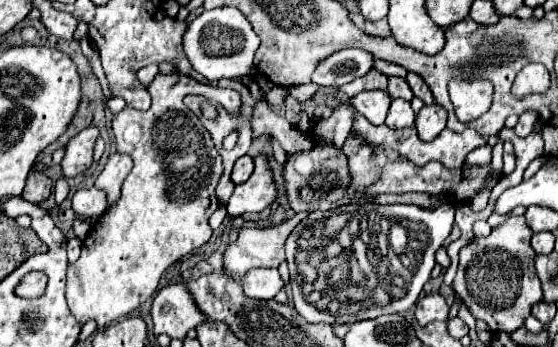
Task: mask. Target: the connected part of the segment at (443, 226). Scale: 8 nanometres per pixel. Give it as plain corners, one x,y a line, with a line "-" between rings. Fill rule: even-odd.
443,203
435,209
421,209
417,205
377,205
379,207
379,213
383,217
393,217
391,221
391,227
389,227
389,245
391,249
397,253
397,255
409,255
411,253
411,261
415,261
415,275
409,283
409,289
407,293
401,297
401,299
395,299
391,301
389,305
385,307
375,307
375,309
365,309
365,311
359,311
357,315
339,315
339,317
333,317
331,313
323,313
323,311
317,311
311,303
305,301
305,295
301,293
299,285
297,285
297,265
295,265
295,257
297,257
297,251
299,251
299,245
297,245
297,239
301,239
301,231
311,223
309,215
307,219
303,219
289,235
289,239
285,241
285,253
287,253
287,264
290,273
290,284
293,287
293,305
297,309
297,313
301,317
305,317
309,323
331,323
331,325
339,325
339,323
353,323
353,321
361,321
361,319
373,319
373,317
379,317
379,315
385,315
385,313
403,313
407,309
411,309
419,297
419,293
423,291
423,285
429,281
431,277
431,269
435,267
435,253
437,249
443,245
443,241
449,237
451,229
453,229
453,223
455,223
455,213
453,213
453,205
451,203
-
409,233
411,233
411,249
409,249

